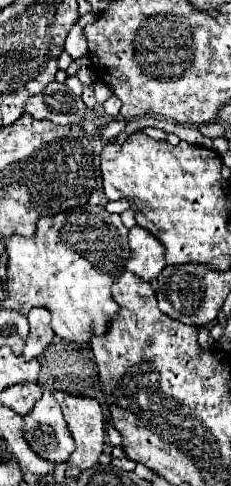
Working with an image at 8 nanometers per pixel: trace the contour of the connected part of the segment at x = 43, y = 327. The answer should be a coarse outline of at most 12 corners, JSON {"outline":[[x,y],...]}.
{"outline":[[46,308],[28,312],[24,358],[38,358],[54,338]]}

